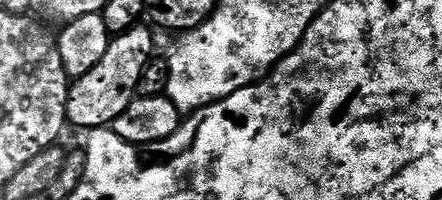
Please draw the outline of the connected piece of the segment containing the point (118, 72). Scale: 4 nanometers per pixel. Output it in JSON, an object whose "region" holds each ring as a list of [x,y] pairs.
{"region":[[[138,24],[116,35],[103,58],[85,75],[72,79],[67,100],[67,122],[70,127],[85,126],[86,131],[95,130],[98,126],[112,127],[113,121],[126,110],[127,104],[138,97],[141,77],[153,54],[152,33],[154,31],[148,25]]]}

